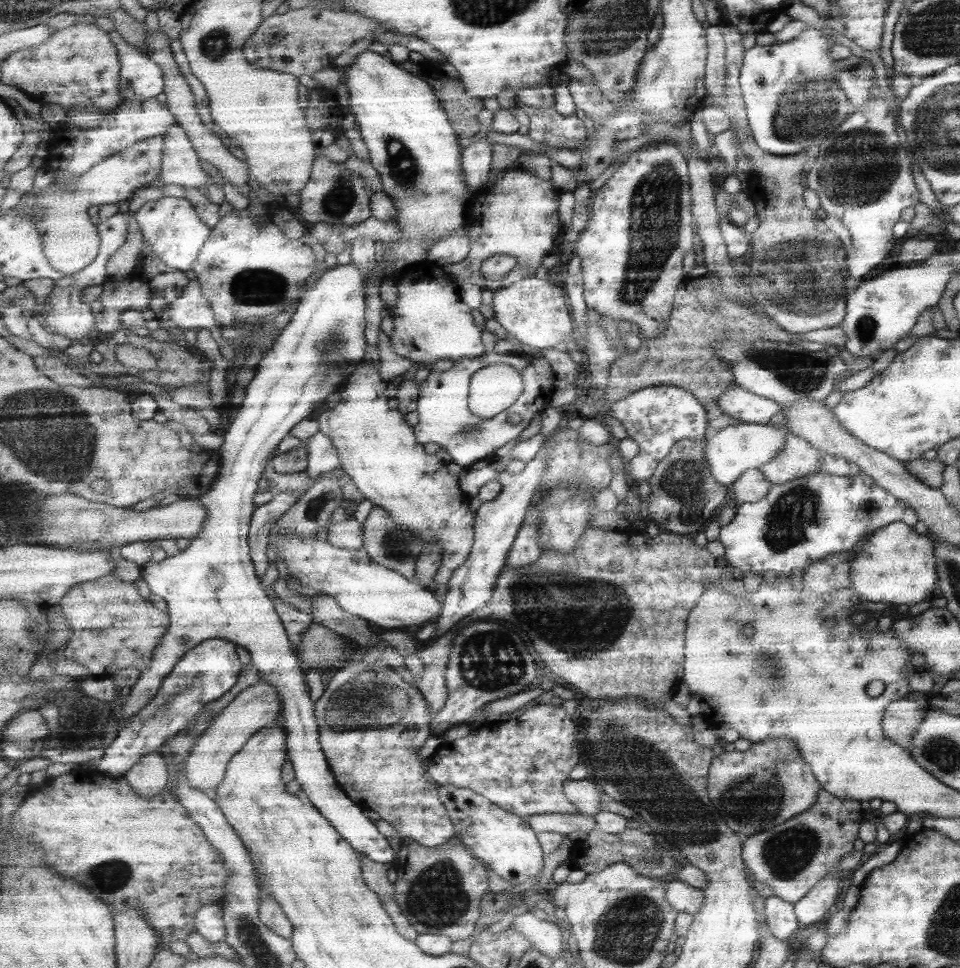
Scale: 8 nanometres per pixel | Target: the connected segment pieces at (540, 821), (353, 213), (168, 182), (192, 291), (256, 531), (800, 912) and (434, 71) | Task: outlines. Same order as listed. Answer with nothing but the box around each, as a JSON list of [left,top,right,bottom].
[[529,814,597,834],[299,158,375,228],[161,126,225,206],[163,280,217,332],[249,492,303,580],[793,852,865,932],[397,60,483,138]]

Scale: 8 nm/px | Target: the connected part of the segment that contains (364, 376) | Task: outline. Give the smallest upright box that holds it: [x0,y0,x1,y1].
[317,358,477,584]

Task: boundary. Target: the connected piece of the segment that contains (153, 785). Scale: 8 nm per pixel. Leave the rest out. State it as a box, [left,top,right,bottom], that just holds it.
[125,750,171,798]

